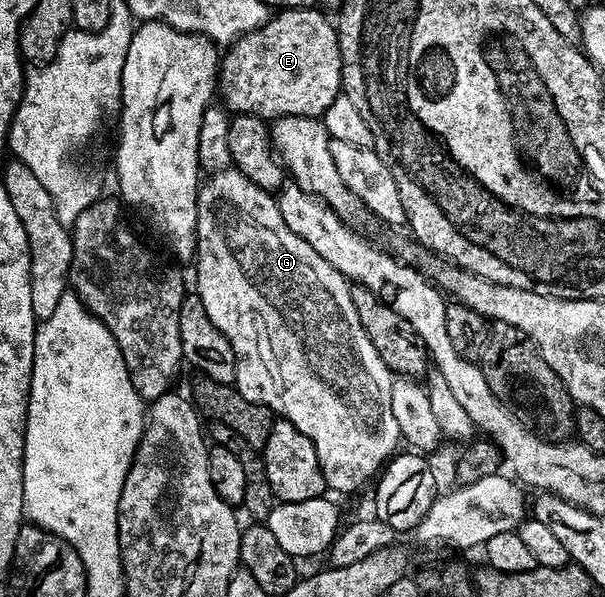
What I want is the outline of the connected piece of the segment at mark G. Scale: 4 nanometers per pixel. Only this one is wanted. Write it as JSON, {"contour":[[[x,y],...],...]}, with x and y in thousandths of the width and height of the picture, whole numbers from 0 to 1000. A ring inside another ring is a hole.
{"contour":[[[387,283],[354,288],[334,302],[321,441],[321,492],[332,497],[345,538],[372,561],[388,593],[387,647],[408,652],[415,628],[448,633],[435,648],[433,673],[517,739],[531,792],[549,824],[587,822],[605,802],[617,802],[663,749],[646,670],[650,626],[597,548],[575,469],[471,377],[450,322],[418,310],[412,296]]]}

